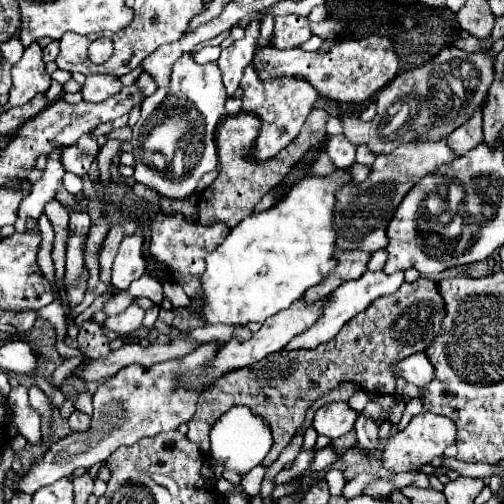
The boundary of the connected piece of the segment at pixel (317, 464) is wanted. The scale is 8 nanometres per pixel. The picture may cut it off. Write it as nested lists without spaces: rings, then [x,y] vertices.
[[[329,443],[327,447],[323,447],[323,449],[317,451],[311,467],[313,467],[313,471],[323,471],[323,469],[327,469],[331,463],[335,463],[337,459],[339,459],[339,455],[337,455],[335,447]]]

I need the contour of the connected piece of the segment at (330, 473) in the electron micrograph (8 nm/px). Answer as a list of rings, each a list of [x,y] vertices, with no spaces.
[[[331,467],[331,469],[327,469],[325,479],[327,479],[327,483],[329,483],[329,491],[331,491],[331,495],[341,495],[341,489],[343,489],[343,485],[345,485],[343,471],[337,469],[337,467]]]

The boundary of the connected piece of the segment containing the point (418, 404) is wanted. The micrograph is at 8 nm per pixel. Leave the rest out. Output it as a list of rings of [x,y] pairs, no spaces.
[[[413,398],[408,401],[403,416],[397,425],[398,431],[402,431],[408,425],[413,416],[424,413],[424,411],[423,402],[420,398]]]

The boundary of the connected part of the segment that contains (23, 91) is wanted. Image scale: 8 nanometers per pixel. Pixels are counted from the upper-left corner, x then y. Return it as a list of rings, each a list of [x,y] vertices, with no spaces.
[[[39,43],[25,47],[23,57],[13,65],[13,87],[9,91],[9,101],[5,109],[25,105],[33,95],[45,93],[51,85],[51,77],[45,73],[43,49]]]

